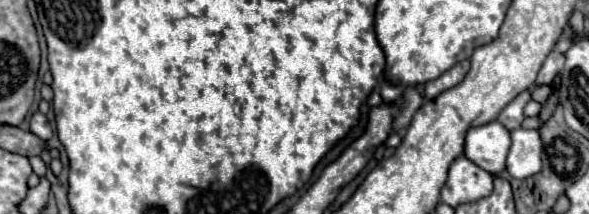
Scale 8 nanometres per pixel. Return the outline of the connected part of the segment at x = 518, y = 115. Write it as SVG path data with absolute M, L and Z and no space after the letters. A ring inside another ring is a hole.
M530 91L520 93L514 101L510 101L510 103L502 109L498 121L500 121L504 127L508 127L508 131L518 129L518 127L522 125L522 121L524 121L524 105L526 105L528 101L530 101Z

